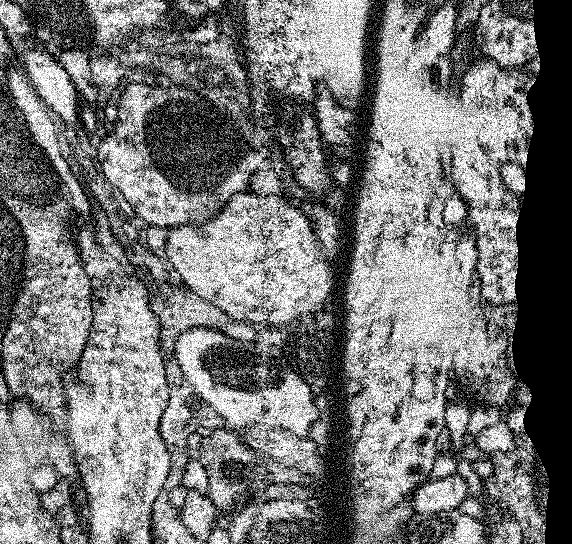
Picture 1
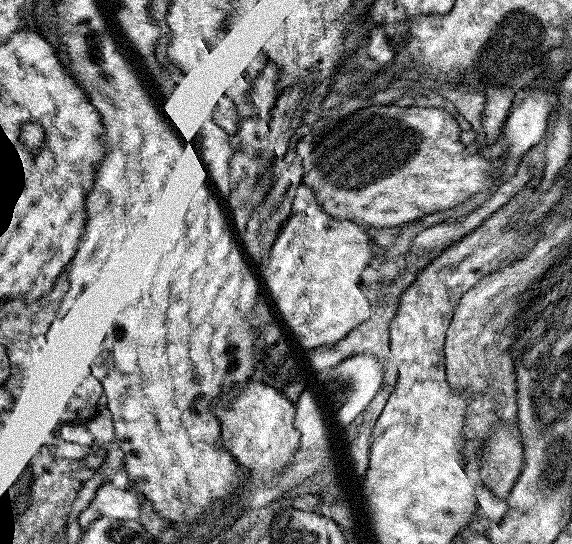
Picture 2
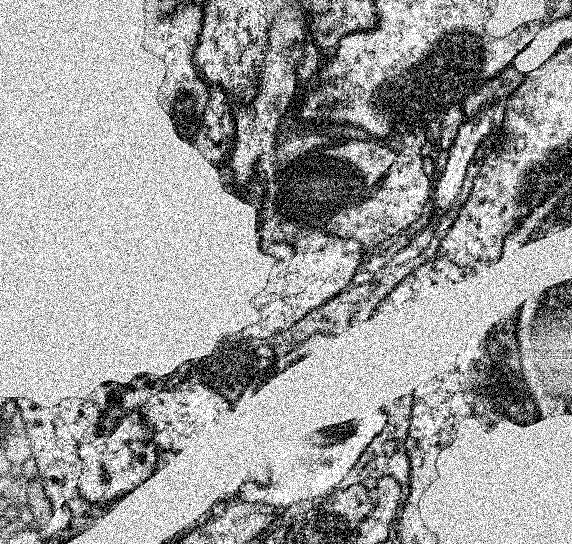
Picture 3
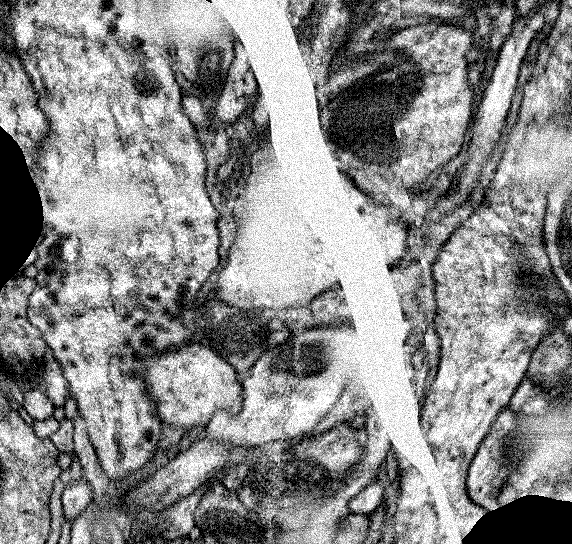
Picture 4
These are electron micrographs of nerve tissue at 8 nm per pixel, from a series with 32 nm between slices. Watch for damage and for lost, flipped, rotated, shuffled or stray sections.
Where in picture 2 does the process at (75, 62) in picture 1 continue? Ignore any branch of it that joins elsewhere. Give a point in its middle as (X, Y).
(499, 99)

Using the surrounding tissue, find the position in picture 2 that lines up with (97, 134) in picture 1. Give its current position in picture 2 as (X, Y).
(494, 154)

